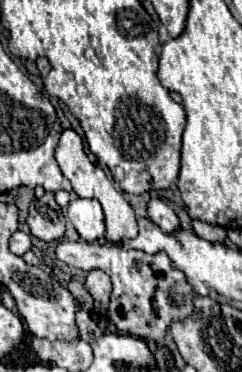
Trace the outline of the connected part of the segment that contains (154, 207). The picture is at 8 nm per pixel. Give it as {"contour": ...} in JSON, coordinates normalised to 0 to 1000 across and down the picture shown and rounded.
{"contour":[[[624,535],[616,546],[607,546],[607,573],[616,573],[616,583],[682,621],[682,626],[707,626],[715,616],[731,616],[740,610],[740,589],[731,589],[731,578],[715,573],[715,562],[674,540],[674,535]]]}

